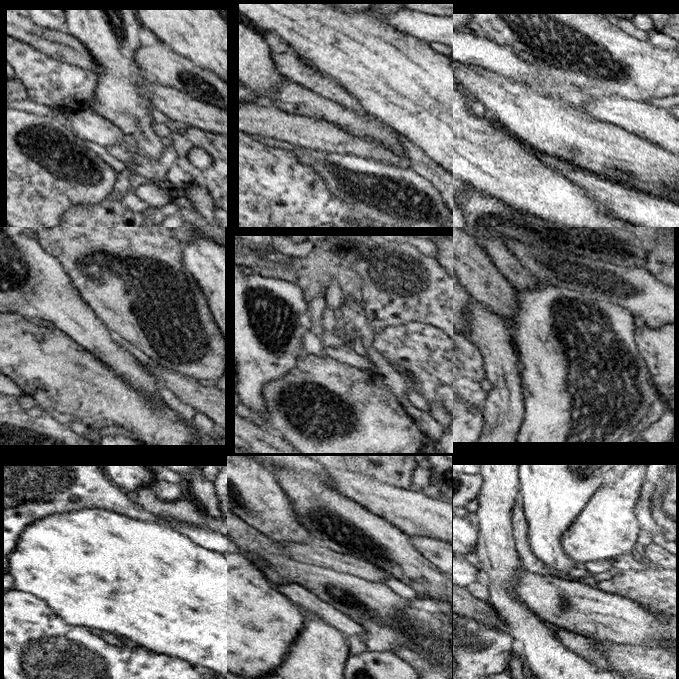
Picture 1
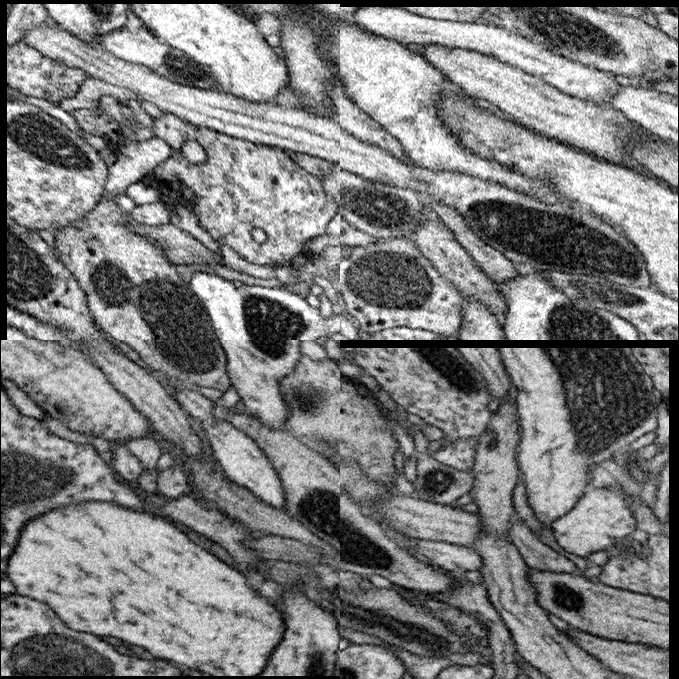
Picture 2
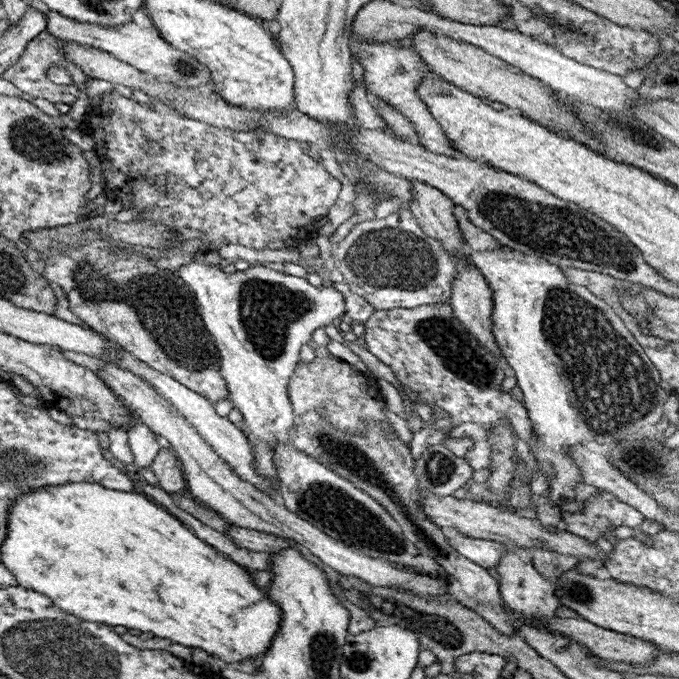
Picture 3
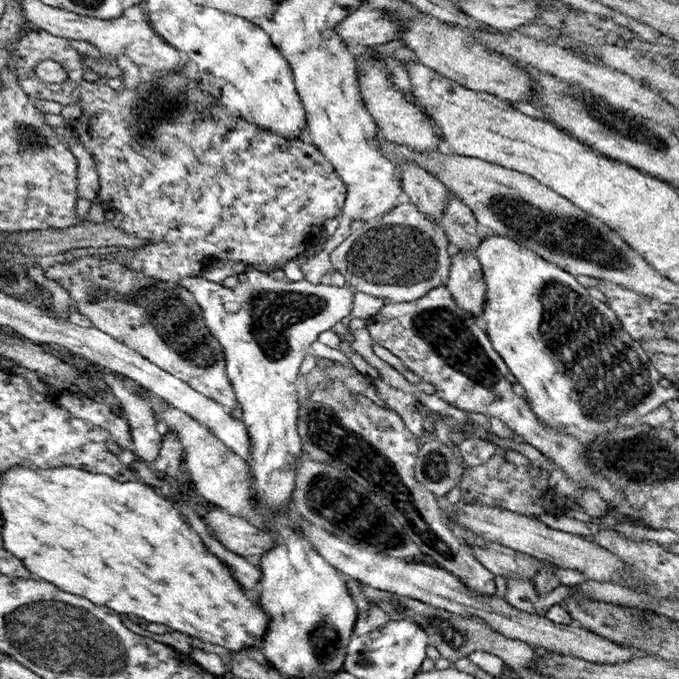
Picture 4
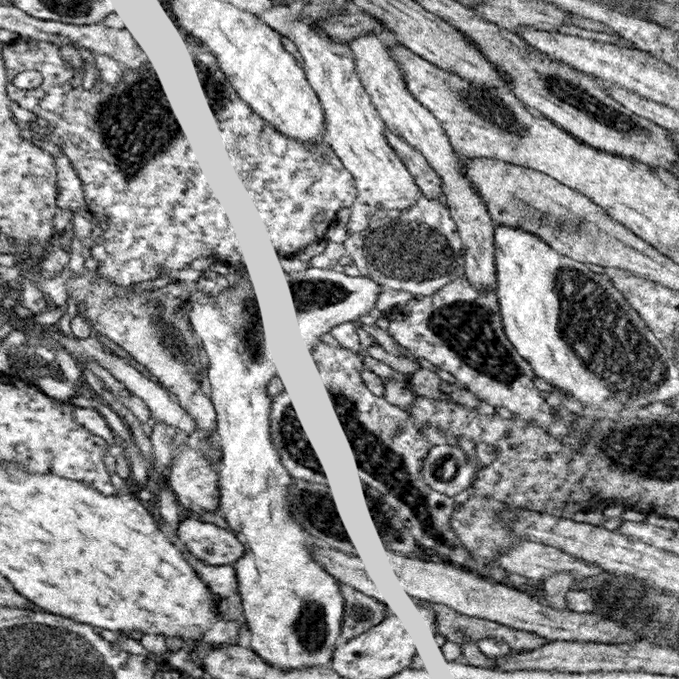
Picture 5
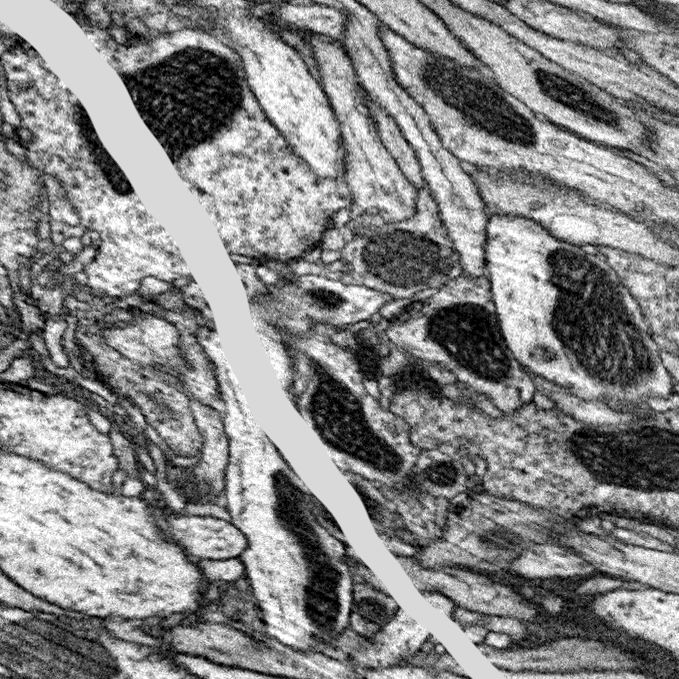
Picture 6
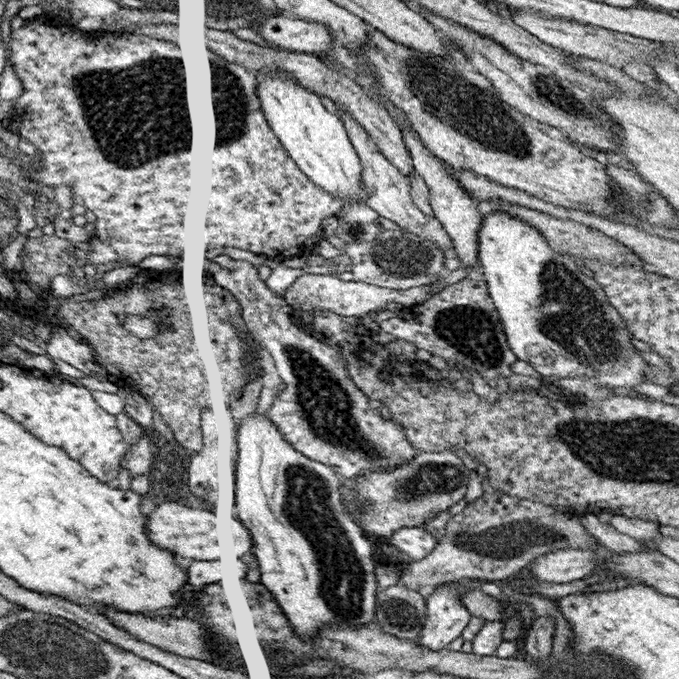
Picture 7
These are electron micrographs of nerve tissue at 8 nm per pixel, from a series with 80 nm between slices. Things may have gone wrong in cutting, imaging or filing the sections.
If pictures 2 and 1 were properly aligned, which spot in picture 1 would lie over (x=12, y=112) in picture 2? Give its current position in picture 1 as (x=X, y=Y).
(x=25, y=120)

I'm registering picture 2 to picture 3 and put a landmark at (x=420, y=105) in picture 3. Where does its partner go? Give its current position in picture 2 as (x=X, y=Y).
(x=416, y=111)

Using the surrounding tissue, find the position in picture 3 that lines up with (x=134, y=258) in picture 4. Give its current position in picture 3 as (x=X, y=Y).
(x=133, y=253)

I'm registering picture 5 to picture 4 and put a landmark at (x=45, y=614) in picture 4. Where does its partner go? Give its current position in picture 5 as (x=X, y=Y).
(x=27, y=637)

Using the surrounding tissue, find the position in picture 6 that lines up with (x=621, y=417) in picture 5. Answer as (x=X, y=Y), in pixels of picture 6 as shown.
(x=612, y=428)

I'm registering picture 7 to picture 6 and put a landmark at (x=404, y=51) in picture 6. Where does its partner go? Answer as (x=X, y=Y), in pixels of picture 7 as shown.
(x=404, y=64)

